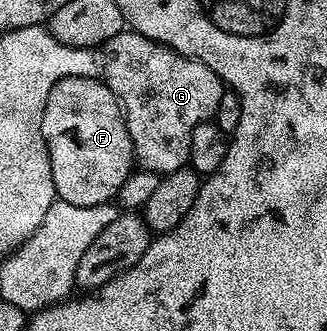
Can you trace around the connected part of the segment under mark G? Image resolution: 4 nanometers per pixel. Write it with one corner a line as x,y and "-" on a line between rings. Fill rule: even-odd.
132,30
115,34
115,38
103,45
103,79
105,85
117,95
117,101
125,113
136,163
141,168
162,174
188,165
191,134
200,124
212,121
215,106
219,106
219,98
223,98
227,91
226,85
221,83
210,68
203,66
203,62
172,52
170,48
164,48

